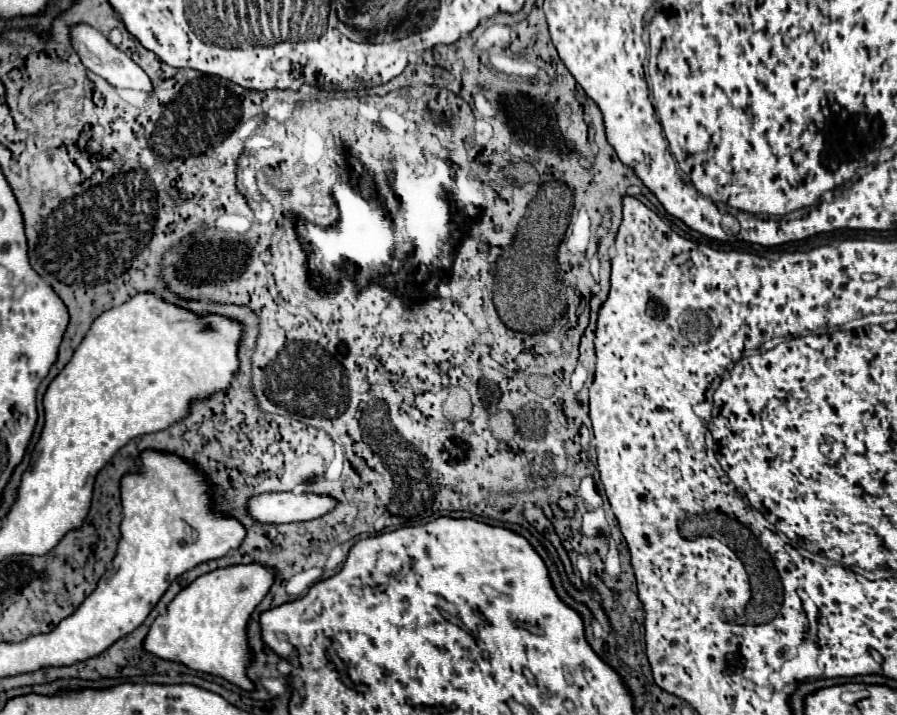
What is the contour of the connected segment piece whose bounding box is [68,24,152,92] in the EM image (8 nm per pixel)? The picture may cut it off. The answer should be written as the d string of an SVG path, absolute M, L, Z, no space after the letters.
M74 24L68 34L70 34L70 44L72 44L74 52L80 56L82 64L88 70L92 70L94 74L108 80L112 86L116 86L116 88L134 88L134 90L142 90L142 92L152 90L152 82L150 82L148 74L132 58L128 58L122 50L118 50L114 44L110 44L96 28L92 28L88 24Z

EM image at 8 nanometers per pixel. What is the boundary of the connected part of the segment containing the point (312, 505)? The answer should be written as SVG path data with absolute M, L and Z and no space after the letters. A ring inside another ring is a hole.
M294 492L258 494L246 502L246 510L250 518L260 524L308 522L324 516L334 506L336 500L330 496L294 494Z

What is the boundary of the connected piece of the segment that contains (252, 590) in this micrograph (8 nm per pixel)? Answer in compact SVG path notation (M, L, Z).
M260 564L218 568L196 578L168 604L166 616L158 616L152 622L142 648L162 660L178 662L192 670L220 676L242 690L254 692L256 686L246 674L252 662L252 650L248 646L246 632L254 608L268 594L272 582L274 572Z

